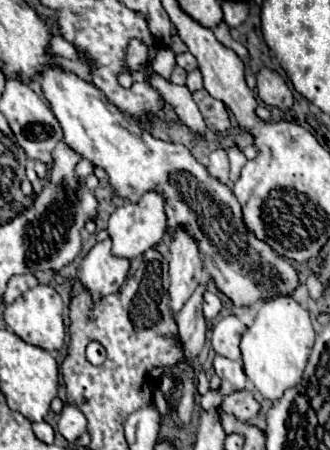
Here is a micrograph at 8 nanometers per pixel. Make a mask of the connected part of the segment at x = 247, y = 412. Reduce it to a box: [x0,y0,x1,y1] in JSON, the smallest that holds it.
[222,391,260,423]

